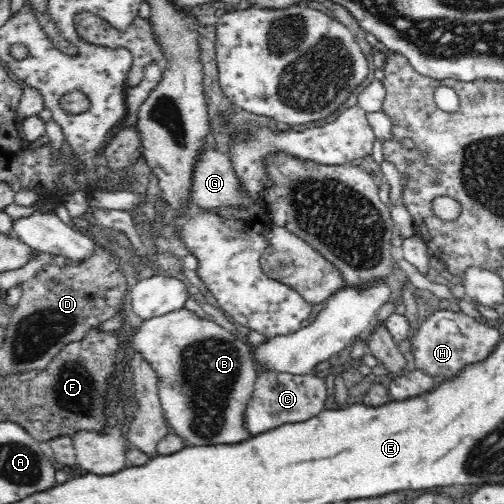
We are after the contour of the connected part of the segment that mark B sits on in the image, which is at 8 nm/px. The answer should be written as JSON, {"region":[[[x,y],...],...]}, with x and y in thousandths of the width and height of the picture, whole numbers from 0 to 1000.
{"region":[[[361,613],[284,635],[258,687],[310,738],[331,841],[371,883],[464,881],[498,865],[480,843],[510,752],[492,679],[478,679],[425,637]]]}

